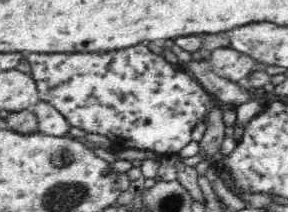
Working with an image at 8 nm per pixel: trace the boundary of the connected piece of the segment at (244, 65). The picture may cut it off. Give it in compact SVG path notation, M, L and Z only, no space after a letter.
M216 48L208 60L214 73L234 83L244 83L254 65L252 58L232 48Z

